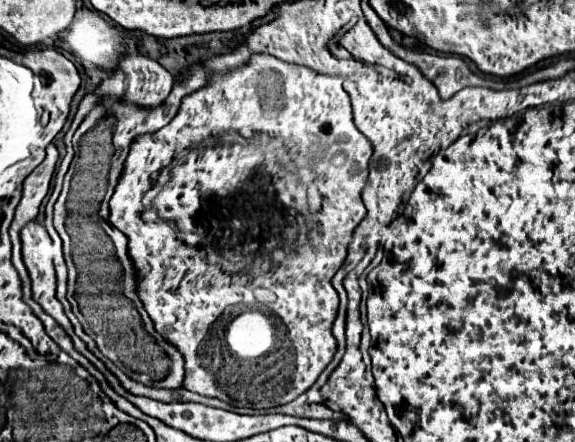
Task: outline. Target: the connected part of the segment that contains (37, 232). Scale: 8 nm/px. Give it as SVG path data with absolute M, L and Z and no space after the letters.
M30 222L30 224L26 224L24 228L22 228L22 260L24 260L24 264L26 264L26 270L28 270L28 274L30 274L30 280L32 280L32 298L66 330L66 334L72 338L72 342L74 342L74 348L80 352L80 354L84 354L86 358L88 358L88 348L86 348L86 344L80 340L80 338L76 338L76 334L74 334L74 330L72 330L72 324L70 324L70 320L66 318L66 314L64 314L64 310L62 310L62 304L56 300L56 274L54 274L54 264L52 264L52 240L50 240L50 236L48 236L48 232L46 232L46 228L44 228L44 224L36 224L36 222Z

